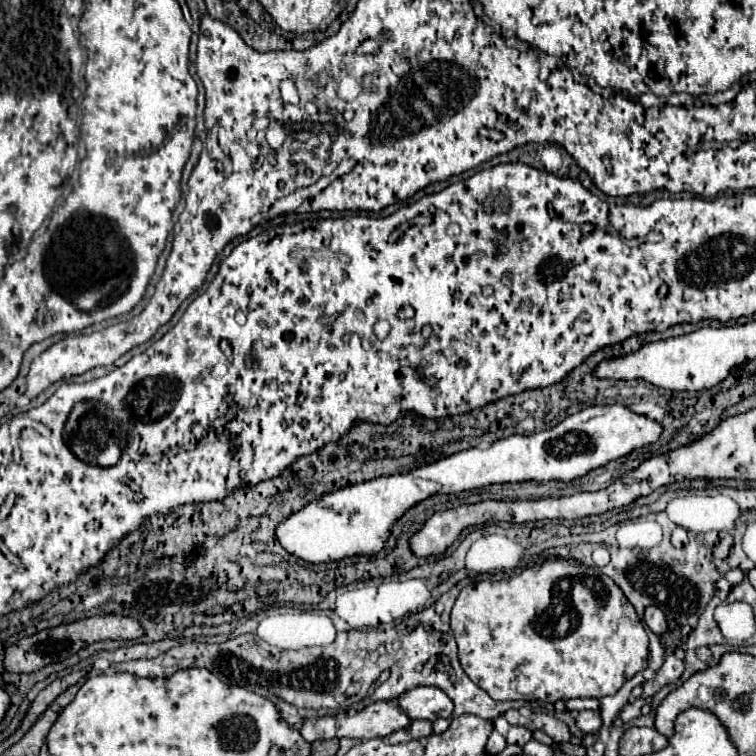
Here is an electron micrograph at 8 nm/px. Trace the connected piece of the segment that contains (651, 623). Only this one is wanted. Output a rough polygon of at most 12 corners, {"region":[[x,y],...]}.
{"region":[[657,606],[645,610],[645,622],[655,634],[667,630],[667,618]]}

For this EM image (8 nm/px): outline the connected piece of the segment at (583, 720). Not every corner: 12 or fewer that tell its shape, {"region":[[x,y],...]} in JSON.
{"region":[[583,710],[577,726],[585,734],[601,728],[599,710]]}

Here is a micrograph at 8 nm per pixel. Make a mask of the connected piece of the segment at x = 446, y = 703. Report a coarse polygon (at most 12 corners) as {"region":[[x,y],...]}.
{"region":[[433,686],[397,698],[413,720],[451,718],[451,698]]}

